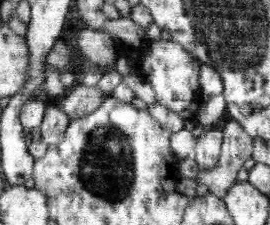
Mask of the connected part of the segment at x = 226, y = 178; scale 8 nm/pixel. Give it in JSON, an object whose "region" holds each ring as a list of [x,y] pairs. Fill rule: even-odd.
{"region":[[[232,118],[222,123],[223,143],[216,166],[208,172],[200,173],[195,179],[197,184],[206,184],[209,192],[223,199],[227,190],[238,181],[236,177],[244,162],[252,157],[253,137],[242,125]]]}

